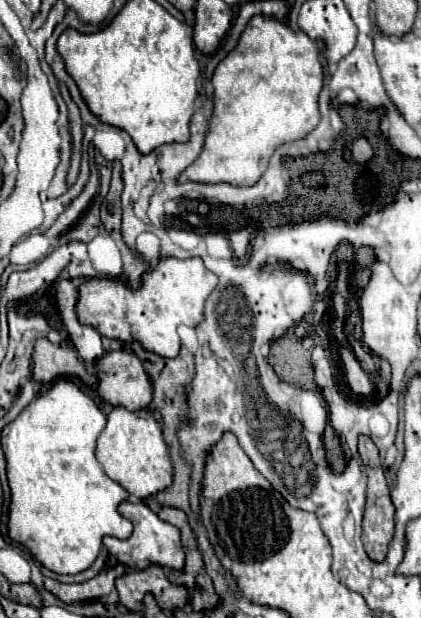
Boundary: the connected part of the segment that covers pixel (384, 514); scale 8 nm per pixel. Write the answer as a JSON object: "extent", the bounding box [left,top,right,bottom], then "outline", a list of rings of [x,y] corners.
{"extent":[358,435,394,561],"outline":[[[362,435],[360,443],[358,443],[358,451],[362,455],[362,461],[364,461],[366,473],[368,473],[368,493],[366,493],[366,511],[364,511],[364,523],[362,523],[362,541],[364,541],[364,549],[366,549],[368,557],[372,561],[382,561],[386,557],[388,545],[394,537],[394,505],[390,501],[390,487],[384,477],[384,467],[380,463],[380,455],[378,455],[378,449],[372,443],[372,439]]]}

